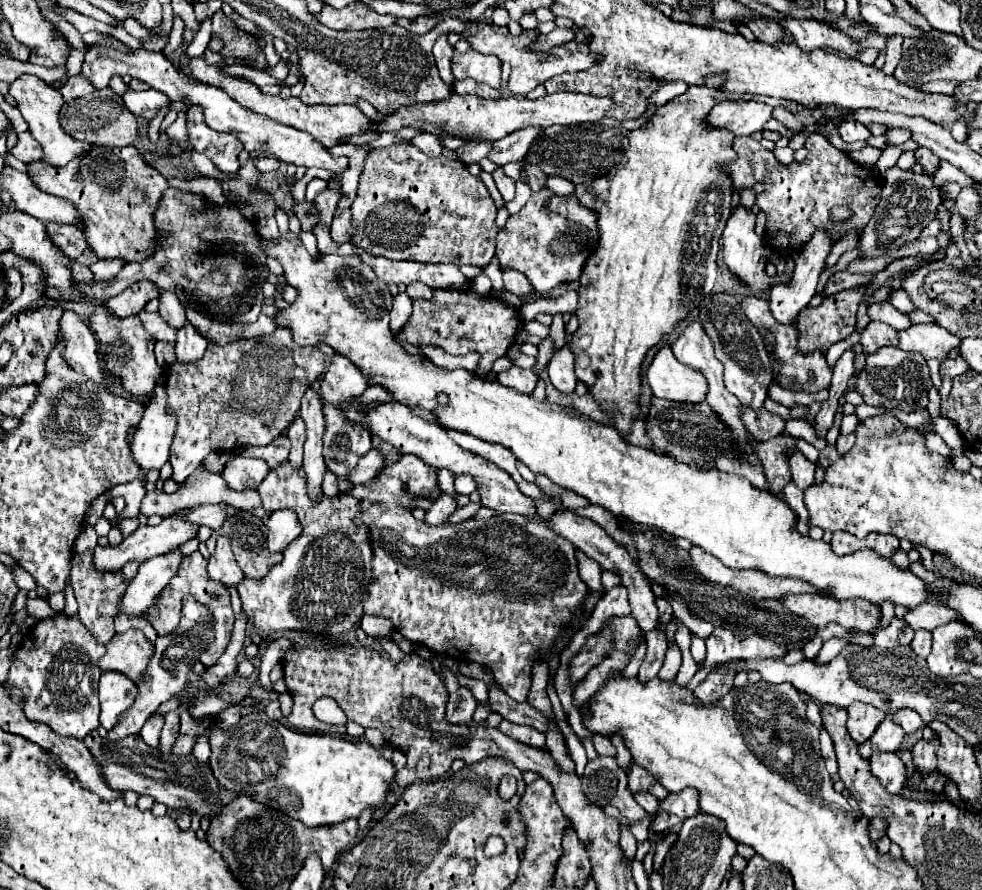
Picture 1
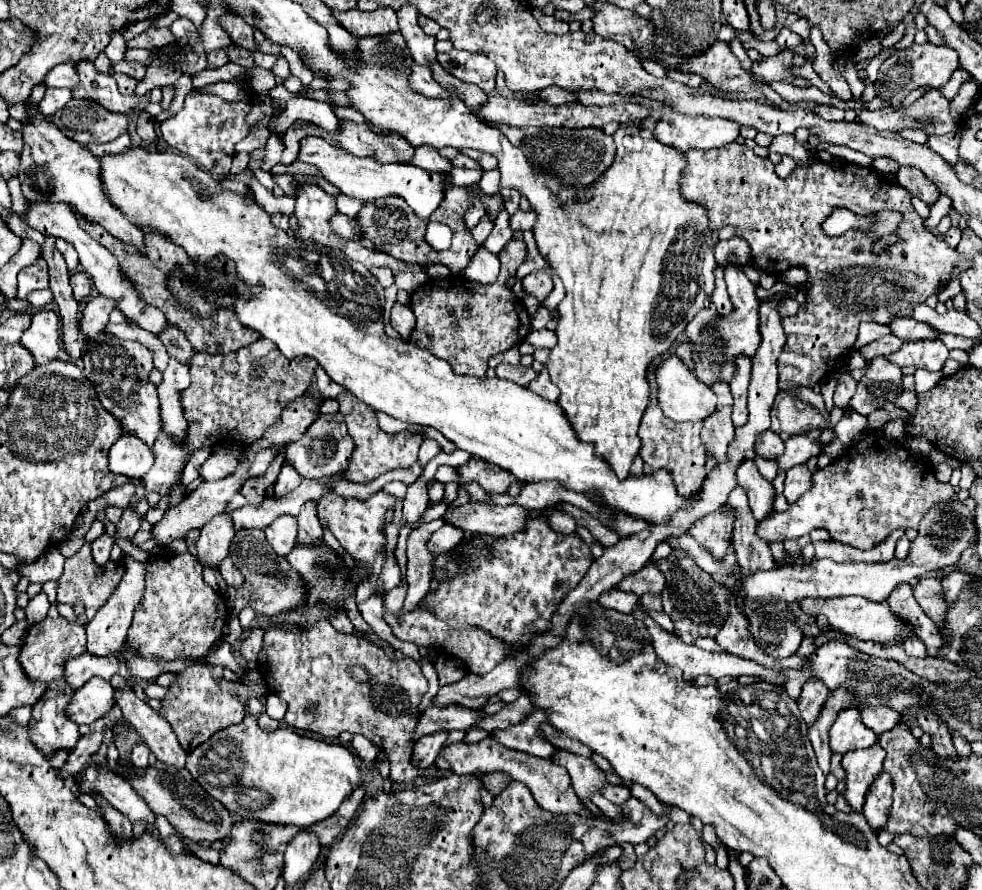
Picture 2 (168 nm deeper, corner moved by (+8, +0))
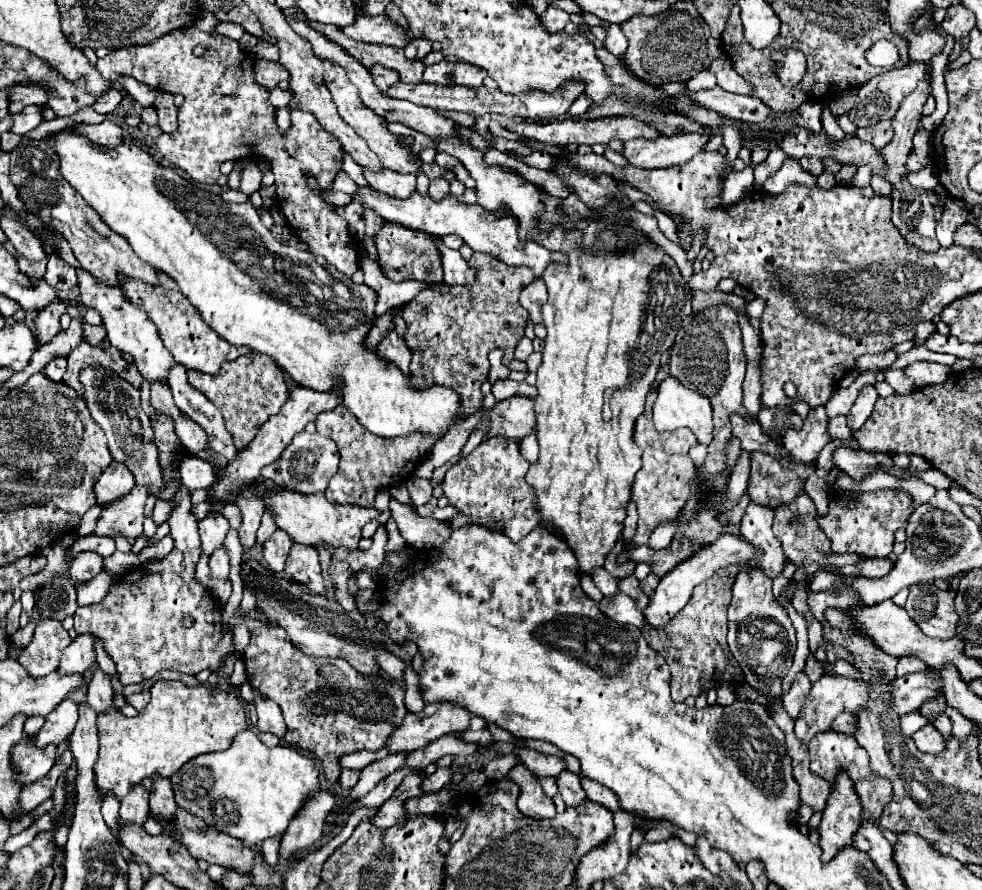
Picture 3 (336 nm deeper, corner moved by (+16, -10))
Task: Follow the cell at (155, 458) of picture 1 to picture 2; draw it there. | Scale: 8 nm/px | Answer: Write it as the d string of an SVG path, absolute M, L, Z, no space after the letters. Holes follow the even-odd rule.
M120 436L110 448L108 470L128 478L142 478L152 468L152 450L134 436Z

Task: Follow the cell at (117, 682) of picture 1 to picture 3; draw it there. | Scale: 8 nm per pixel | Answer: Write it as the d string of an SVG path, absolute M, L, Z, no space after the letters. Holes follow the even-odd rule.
M66 698L48 718L46 724L42 726L42 730L36 736L36 744L38 746L46 746L46 744L60 744L64 738L68 738L78 722L78 708L80 704Z

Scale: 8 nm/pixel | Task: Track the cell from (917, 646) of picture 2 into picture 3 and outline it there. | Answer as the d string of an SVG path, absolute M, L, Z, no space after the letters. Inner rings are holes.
M900 656L898 658L898 666L896 666L898 676L920 672L920 670L926 670L926 664L920 658L912 658L912 656Z

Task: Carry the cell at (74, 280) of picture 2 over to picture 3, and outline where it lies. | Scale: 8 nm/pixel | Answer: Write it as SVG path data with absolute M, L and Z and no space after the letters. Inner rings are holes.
M54 300L50 302L44 310L40 310L38 318L36 318L36 328L38 328L38 344L46 344L50 342L58 332L60 332L60 316L64 312L68 312L68 300Z

